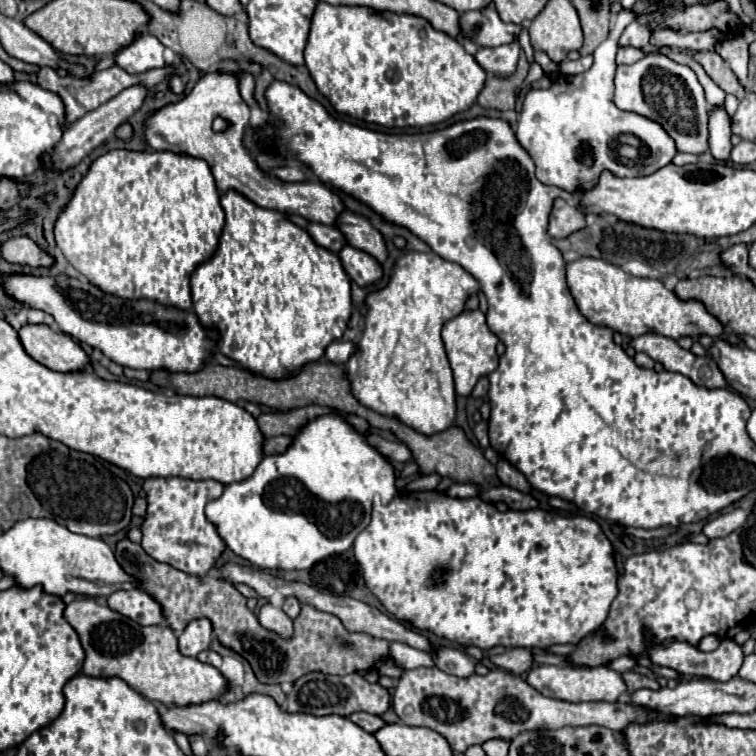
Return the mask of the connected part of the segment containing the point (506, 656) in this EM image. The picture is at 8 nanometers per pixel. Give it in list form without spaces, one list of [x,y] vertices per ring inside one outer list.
[[[514,647],[514,649],[508,649],[508,651],[502,653],[502,655],[490,657],[490,661],[492,661],[494,665],[510,671],[510,673],[520,675],[520,673],[524,673],[524,671],[528,671],[528,669],[532,667],[534,655],[532,655],[532,651],[526,649],[526,647]]]

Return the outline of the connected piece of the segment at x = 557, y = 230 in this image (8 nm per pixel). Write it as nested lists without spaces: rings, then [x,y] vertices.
[[[564,199],[554,201],[550,213],[550,227],[548,227],[548,233],[552,237],[568,237],[584,227],[586,227],[586,217],[578,207],[566,203]]]

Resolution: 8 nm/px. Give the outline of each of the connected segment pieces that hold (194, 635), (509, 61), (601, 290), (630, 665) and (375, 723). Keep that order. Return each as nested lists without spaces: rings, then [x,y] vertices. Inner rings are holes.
[[[196,619],[196,621],[188,623],[188,627],[184,629],[184,633],[178,637],[180,651],[184,655],[196,657],[200,651],[204,651],[204,649],[210,647],[212,633],[214,633],[214,629],[212,629],[210,621],[206,621],[206,619]]]
[[[510,43],[494,49],[480,49],[476,53],[476,61],[482,65],[482,69],[496,73],[498,77],[512,77],[516,73],[518,55],[520,55],[520,45]]]
[[[582,257],[578,261],[568,263],[566,279],[580,313],[588,321],[596,325],[606,325],[624,335],[640,337],[646,333],[658,333],[676,341],[680,337],[698,339],[700,335],[708,335],[712,339],[718,339],[726,335],[724,325],[714,315],[710,315],[700,301],[696,299],[682,301],[658,279],[632,277],[620,267],[592,257]]]
[[[622,655],[622,657],[618,657],[618,659],[612,659],[612,661],[610,661],[606,667],[614,669],[614,671],[618,671],[618,673],[624,673],[624,671],[630,671],[630,669],[634,669],[634,667],[636,667],[636,663],[634,663],[630,657]]]
[[[354,713],[354,715],[350,715],[350,719],[368,733],[376,733],[378,729],[382,729],[382,725],[386,725],[386,721],[382,717],[370,715],[370,713]]]

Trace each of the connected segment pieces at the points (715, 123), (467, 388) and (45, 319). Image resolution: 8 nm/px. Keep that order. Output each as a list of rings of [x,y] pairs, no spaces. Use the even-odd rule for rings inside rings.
[[[712,109],[710,111],[710,123],[708,123],[708,129],[710,129],[710,153],[716,161],[728,161],[730,159],[730,149],[732,149],[732,143],[730,143],[730,123],[728,123],[728,115],[724,109]]]
[[[474,309],[474,311],[462,311],[458,317],[450,319],[442,329],[442,339],[444,339],[446,353],[454,371],[456,393],[468,397],[476,381],[482,375],[490,375],[498,367],[498,353],[496,353],[498,337],[488,329],[484,313],[480,309]]]
[[[28,309],[28,323],[46,323],[54,329],[54,317],[48,313],[42,313],[40,309]]]

